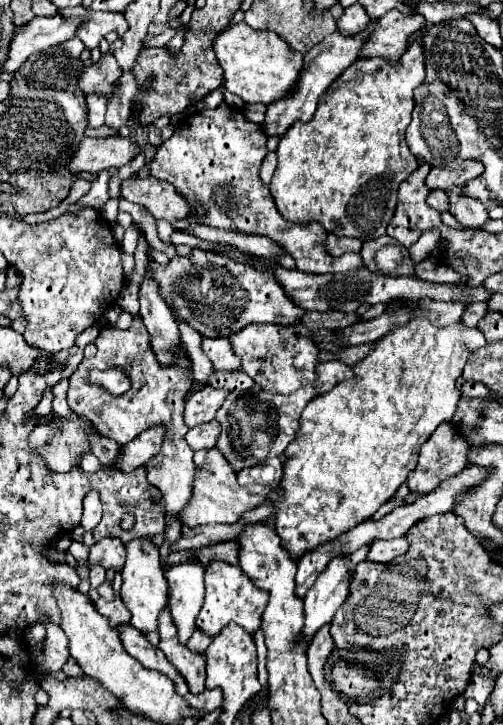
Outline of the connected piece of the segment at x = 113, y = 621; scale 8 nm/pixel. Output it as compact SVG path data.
M117 594L109 604L102 602L100 605L100 599L95 602L97 611L110 619L110 625L112 625L112 627L124 625L124 623L128 623L128 619L130 619L128 609L126 609L125 605L121 604L123 604L123 602L119 594Z

